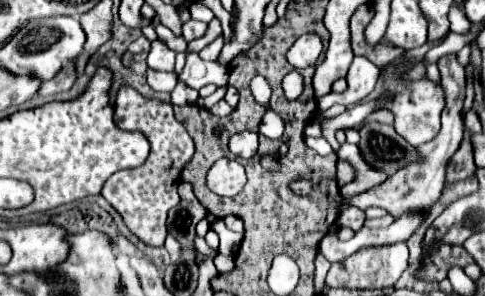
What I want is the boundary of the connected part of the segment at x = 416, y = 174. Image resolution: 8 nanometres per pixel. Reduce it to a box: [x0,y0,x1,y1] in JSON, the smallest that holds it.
[350,53,464,218]

